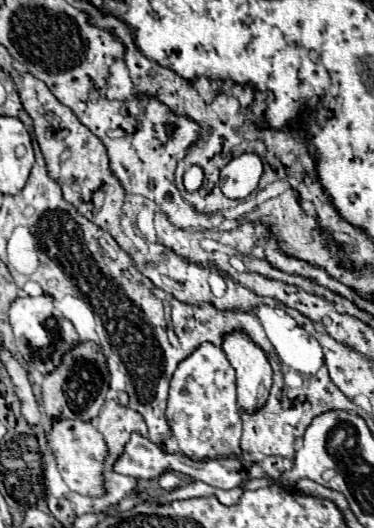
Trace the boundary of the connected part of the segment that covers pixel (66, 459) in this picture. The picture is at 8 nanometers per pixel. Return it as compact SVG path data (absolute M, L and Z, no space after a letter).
M62 418L54 424L54 428L46 428L46 440L58 464L58 470L72 492L78 492L82 496L92 496L92 498L106 494L104 462L108 458L108 446L104 442L104 436L92 424Z

